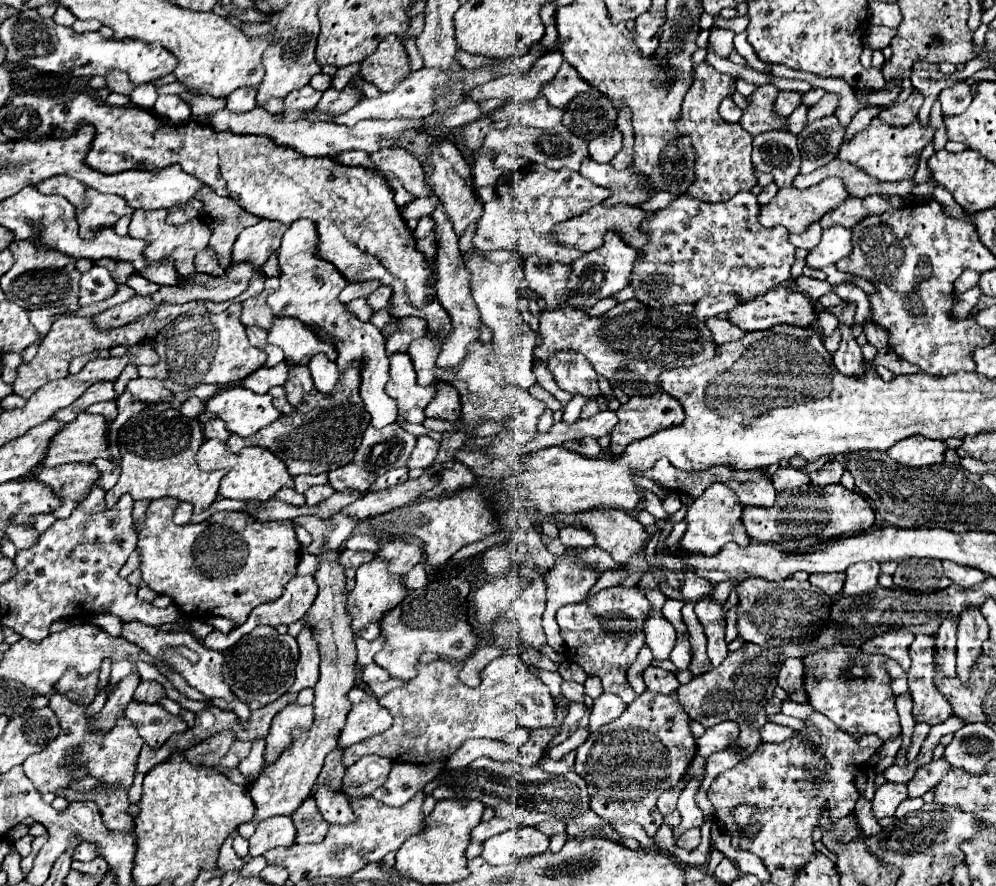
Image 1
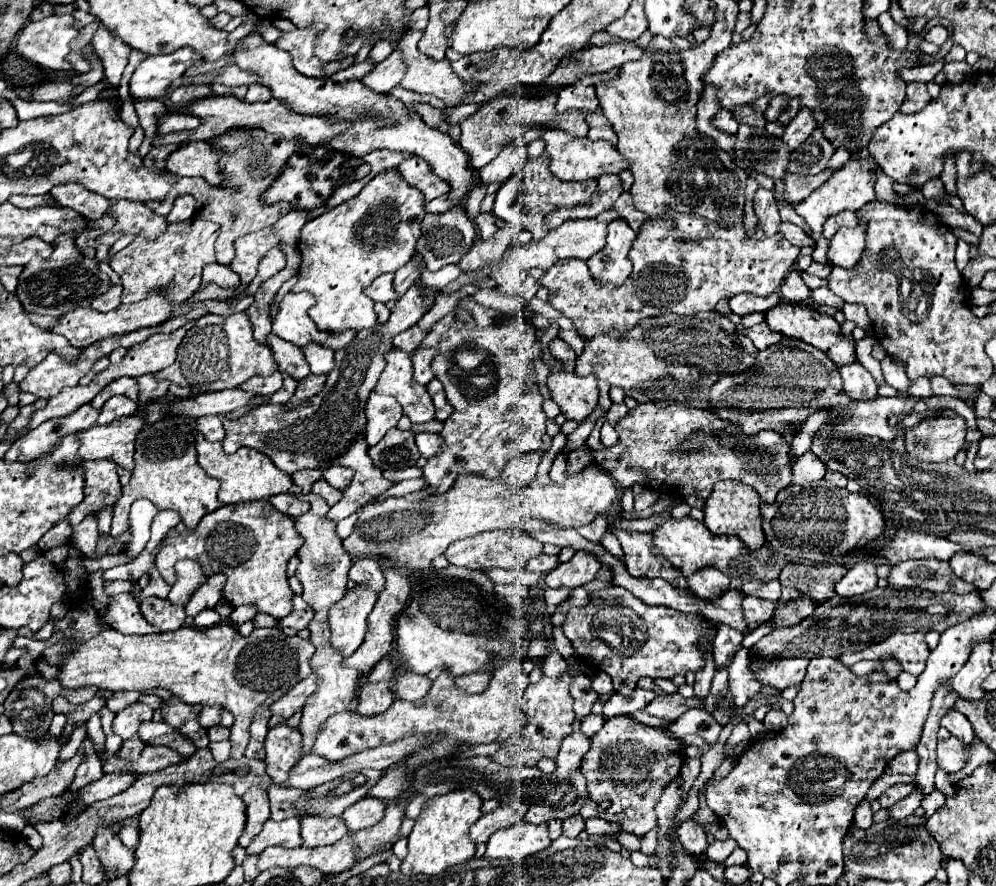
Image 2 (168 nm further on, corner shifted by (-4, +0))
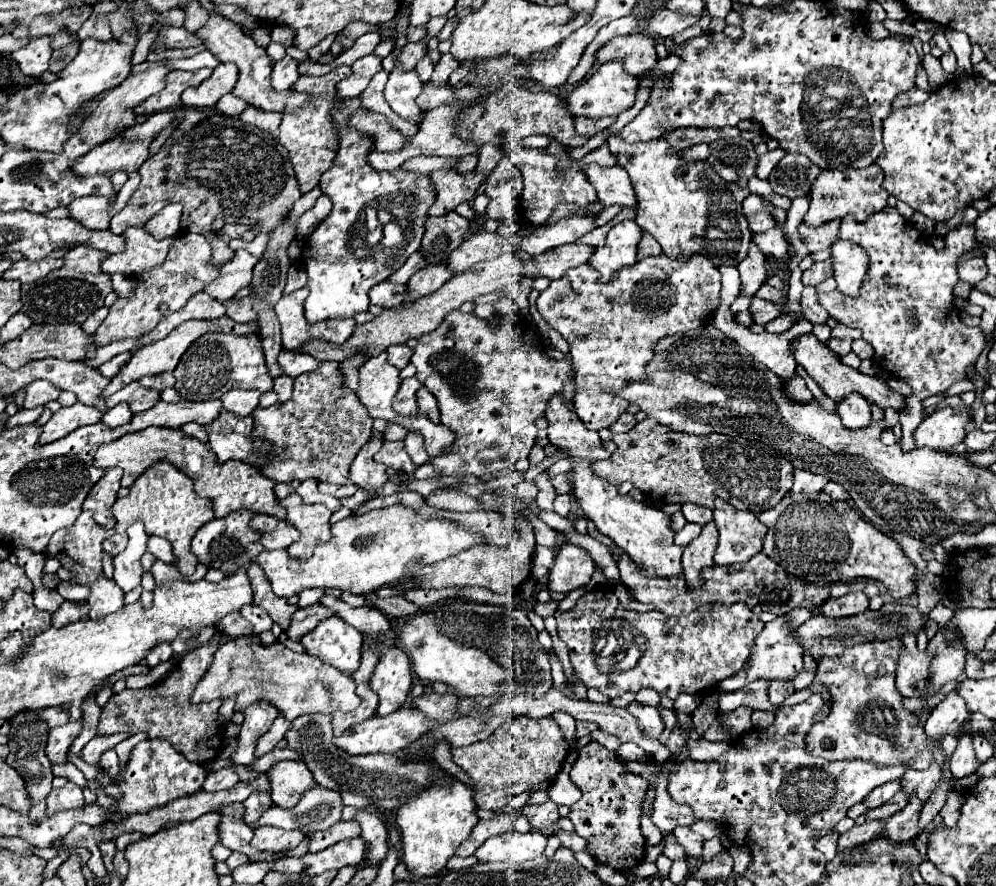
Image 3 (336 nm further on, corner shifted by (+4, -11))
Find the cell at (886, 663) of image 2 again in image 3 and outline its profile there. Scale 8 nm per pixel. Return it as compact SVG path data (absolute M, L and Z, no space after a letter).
M890 639L856 645L842 657L818 659L814 681L828 685L832 711L826 721L816 723L808 733L806 745L814 755L828 761L872 759L878 767L910 765L912 769L928 769L932 763L928 737L916 727L914 713L902 707L902 695L894 685L898 655L900 639Z

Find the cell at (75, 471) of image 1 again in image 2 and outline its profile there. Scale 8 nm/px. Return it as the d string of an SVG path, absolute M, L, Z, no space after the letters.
M110 458L84 464L84 502L70 512L70 526L80 524L84 516L98 514L100 510L114 506L120 500L120 482L116 468L116 462Z

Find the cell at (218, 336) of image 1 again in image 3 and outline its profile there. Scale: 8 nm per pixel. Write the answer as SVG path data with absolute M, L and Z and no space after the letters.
M228 333L202 335L182 355L178 367L174 369L174 377L176 377L174 389L186 401L220 399L230 389L258 389L262 393L272 389L272 377L268 377L258 335L228 335Z

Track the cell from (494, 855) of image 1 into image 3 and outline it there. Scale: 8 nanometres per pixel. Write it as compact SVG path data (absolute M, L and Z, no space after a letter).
M508 831L504 835L486 839L486 843L474 855L480 861L524 863L544 855L544 847L546 847L546 837L536 831L530 831L530 833Z

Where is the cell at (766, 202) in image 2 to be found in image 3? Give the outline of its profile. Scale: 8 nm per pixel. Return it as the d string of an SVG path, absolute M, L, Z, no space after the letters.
M750 243L750 251L744 261L738 263L742 287L746 291L746 297L754 297L756 291L762 287L762 283L768 281L766 267L764 267L764 253L756 249L756 243Z

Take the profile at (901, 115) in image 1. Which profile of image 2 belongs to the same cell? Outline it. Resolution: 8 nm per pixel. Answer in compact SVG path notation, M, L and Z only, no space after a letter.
M910 82L906 88L906 100L900 106L900 112L902 114L920 112L928 104L928 100L930 100L930 94L926 90L926 84L924 82Z

